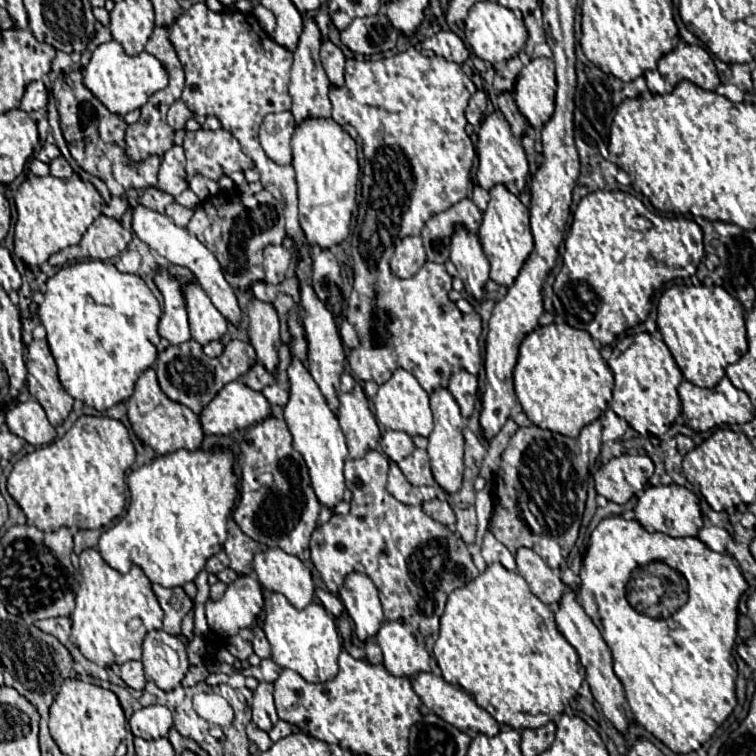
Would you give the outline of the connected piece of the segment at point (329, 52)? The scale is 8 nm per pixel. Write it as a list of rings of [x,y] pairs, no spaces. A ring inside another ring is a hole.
[[[331,42],[321,44],[321,62],[333,86],[345,84],[345,56],[335,44]]]

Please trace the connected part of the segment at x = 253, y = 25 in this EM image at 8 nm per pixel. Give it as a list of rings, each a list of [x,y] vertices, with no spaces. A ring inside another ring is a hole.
[[[205,2],[193,4],[189,10],[185,10],[175,24],[169,28],[169,40],[175,46],[175,52],[181,60],[181,66],[185,70],[185,88],[183,88],[183,102],[193,114],[203,114],[203,116],[215,116],[225,130],[229,130],[241,144],[243,152],[253,160],[255,168],[261,174],[261,184],[265,190],[269,190],[285,208],[285,220],[287,220],[287,236],[293,238],[299,246],[301,260],[297,264],[297,274],[299,278],[309,276],[311,268],[311,248],[303,240],[303,232],[299,228],[297,220],[297,184],[293,176],[293,166],[279,166],[269,156],[263,152],[257,132],[267,114],[273,112],[285,112],[291,108],[291,96],[287,92],[289,86],[289,68],[293,64],[293,52],[287,50],[285,46],[279,46],[257,22],[257,18],[251,12],[213,12],[207,8]]]

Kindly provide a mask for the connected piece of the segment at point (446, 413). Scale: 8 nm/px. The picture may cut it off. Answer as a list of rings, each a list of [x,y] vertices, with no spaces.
[[[439,390],[439,392],[431,394],[431,410],[433,410],[433,418],[435,418],[435,428],[429,436],[427,452],[429,452],[429,460],[431,460],[433,478],[447,494],[453,494],[453,492],[459,492],[461,484],[463,484],[463,448],[465,448],[463,420],[465,418],[461,416],[459,406],[449,390]]]

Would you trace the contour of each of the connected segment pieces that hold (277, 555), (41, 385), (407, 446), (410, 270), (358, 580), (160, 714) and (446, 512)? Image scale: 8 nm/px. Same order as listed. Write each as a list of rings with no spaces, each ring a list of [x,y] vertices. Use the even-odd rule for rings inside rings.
[[[269,548],[267,552],[255,554],[253,570],[257,574],[257,580],[263,584],[263,588],[267,588],[269,592],[283,594],[295,608],[307,608],[313,602],[315,586],[311,580],[311,572],[297,556],[285,554],[281,548]]]
[[[33,340],[27,346],[27,388],[33,398],[43,406],[53,426],[59,426],[73,408],[73,398],[63,390],[57,378],[55,358],[47,340]]]
[[[387,430],[379,442],[379,448],[393,460],[393,462],[401,462],[405,456],[409,456],[415,450],[413,440],[405,434],[405,432],[397,432],[397,430]]]
[[[407,236],[395,246],[395,254],[391,258],[391,268],[397,276],[409,278],[427,262],[425,246],[421,244],[421,236]]]
[[[353,572],[347,576],[339,598],[355,622],[357,638],[361,642],[375,638],[377,628],[381,628],[381,624],[385,622],[385,616],[373,582],[365,574]]]
[[[147,706],[133,712],[129,720],[131,732],[143,740],[165,738],[173,726],[173,716],[165,706]]]
[[[435,498],[435,500],[425,502],[425,504],[423,504],[423,512],[425,512],[427,516],[431,516],[433,520],[445,524],[449,530],[455,530],[455,516],[453,516],[451,506],[449,506],[445,500]]]

